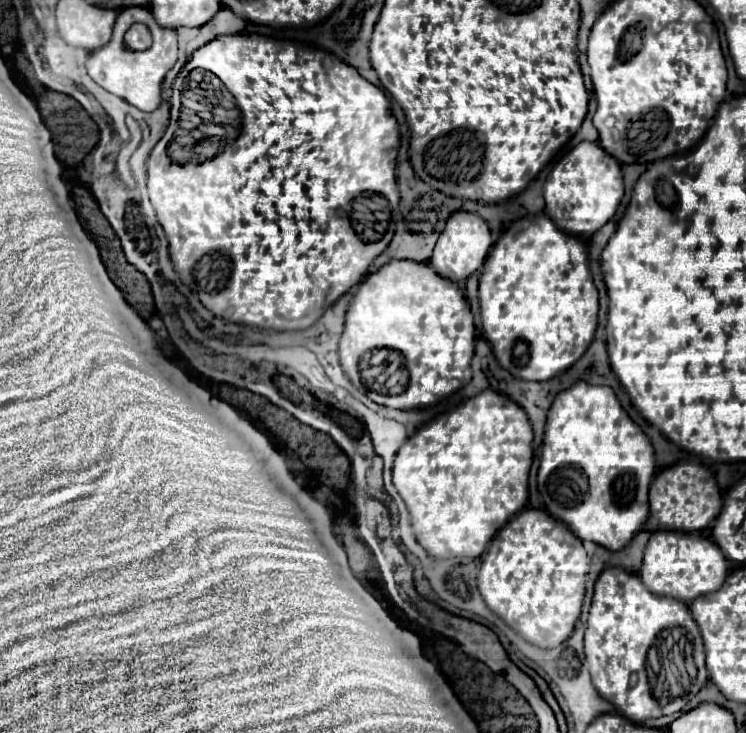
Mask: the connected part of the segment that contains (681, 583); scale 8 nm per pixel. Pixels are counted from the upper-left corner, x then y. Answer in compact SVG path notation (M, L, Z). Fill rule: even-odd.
M655 531L645 547L645 559L641 567L641 581L655 595L679 599L683 603L693 601L699 595L717 591L727 577L727 559L721 549L703 537L675 535L667 531Z

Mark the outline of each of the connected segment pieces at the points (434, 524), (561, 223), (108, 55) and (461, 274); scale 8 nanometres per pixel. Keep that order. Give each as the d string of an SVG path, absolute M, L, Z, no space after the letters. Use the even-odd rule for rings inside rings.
M485 389L407 439L405 425L377 415L347 391L339 393L367 423L375 453L385 461L385 487L399 507L401 541L423 561L423 569L431 569L431 557L479 557L509 517L526 507L534 435L525 411L509 397Z
M583 141L573 147L549 173L543 187L543 197L547 203L549 219L561 231L571 235L593 235L615 215L621 203L621 165L599 143Z
M127 7L117 15L113 37L107 45L89 53L87 59L87 73L91 79L107 89L109 93L125 99L127 103L135 105L141 111L155 111L161 103L161 83L167 71L177 61L177 33L175 29L163 29L151 17L147 7ZM133 23L145 23L153 33L153 45L147 51L131 51L123 45L123 35Z
M455 211L445 225L445 231L439 235L439 241L433 249L431 255L431 265L433 269L451 281L465 281L469 275L473 275L477 269L483 267L485 257L489 253L489 247L493 245L491 233L487 223L477 215L477 213L467 213L467 211Z

